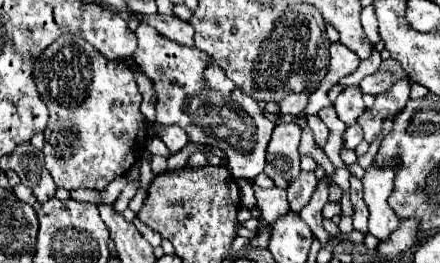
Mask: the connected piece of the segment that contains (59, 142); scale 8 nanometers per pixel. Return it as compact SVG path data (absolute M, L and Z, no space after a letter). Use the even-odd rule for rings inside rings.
M62 35L32 61L32 77L50 113L44 131L46 143L42 153L46 159L46 169L54 177L56 185L68 191L80 187L104 191L110 181L126 175L144 149L148 129L146 119L140 111L142 95L136 87L130 67L124 61L108 61L80 37Z

